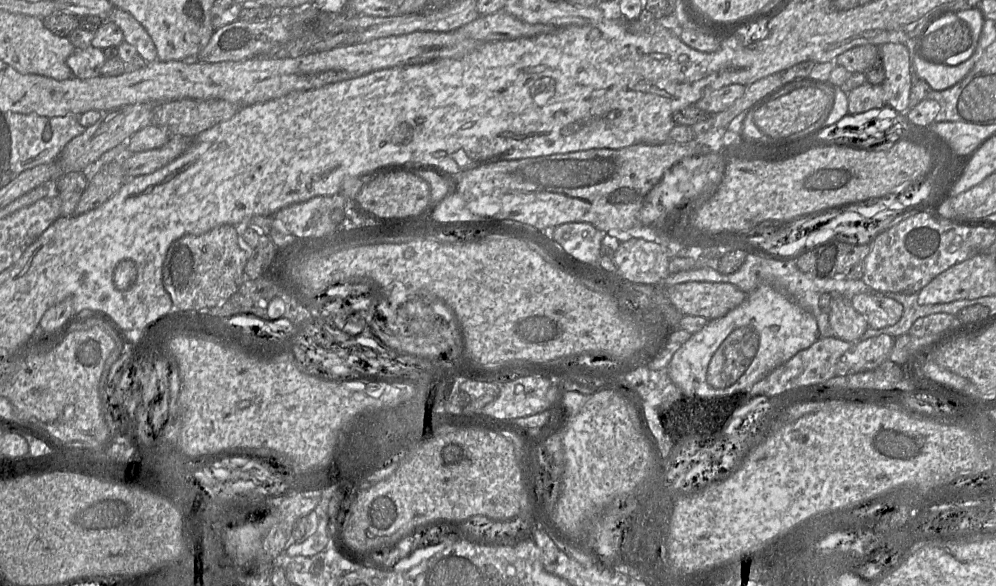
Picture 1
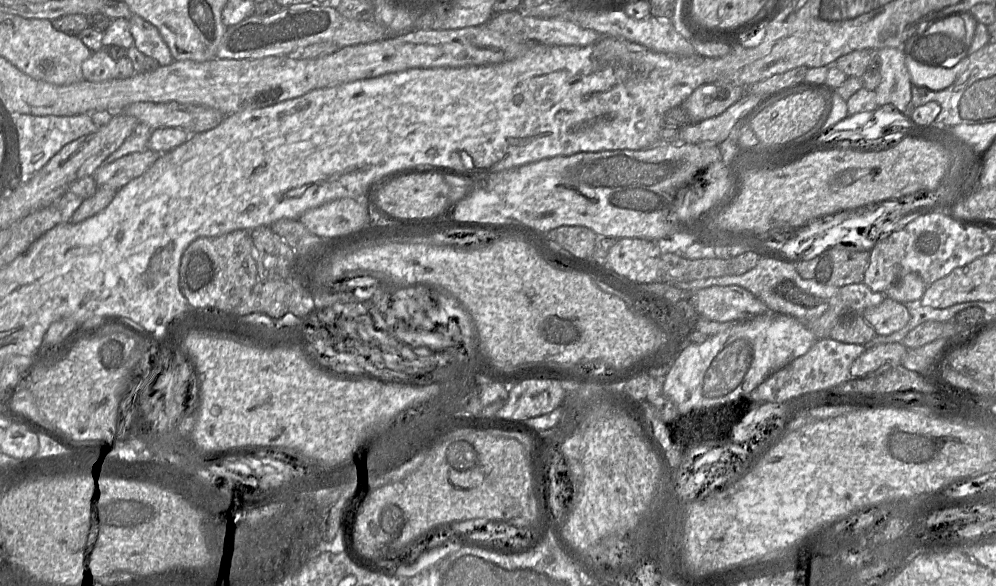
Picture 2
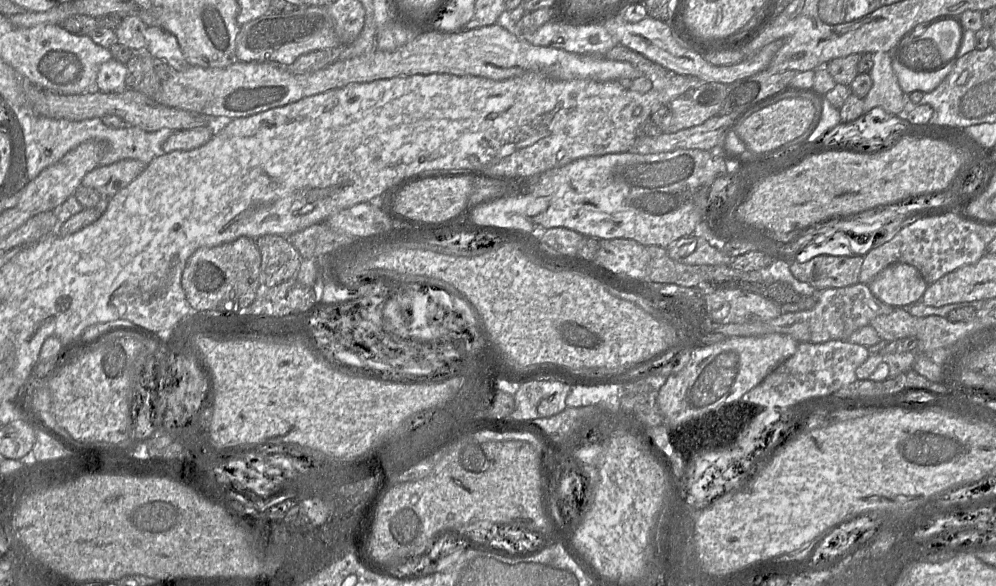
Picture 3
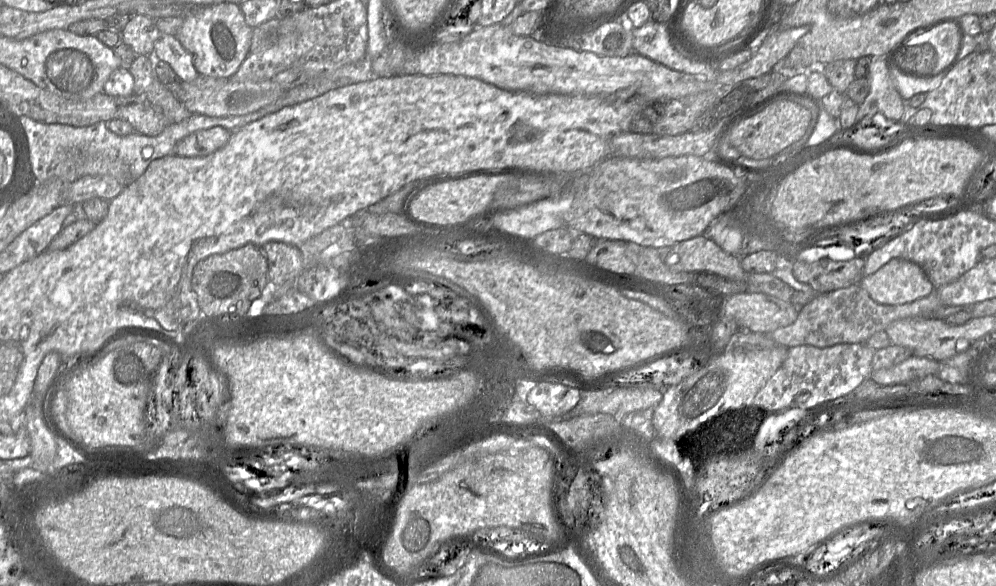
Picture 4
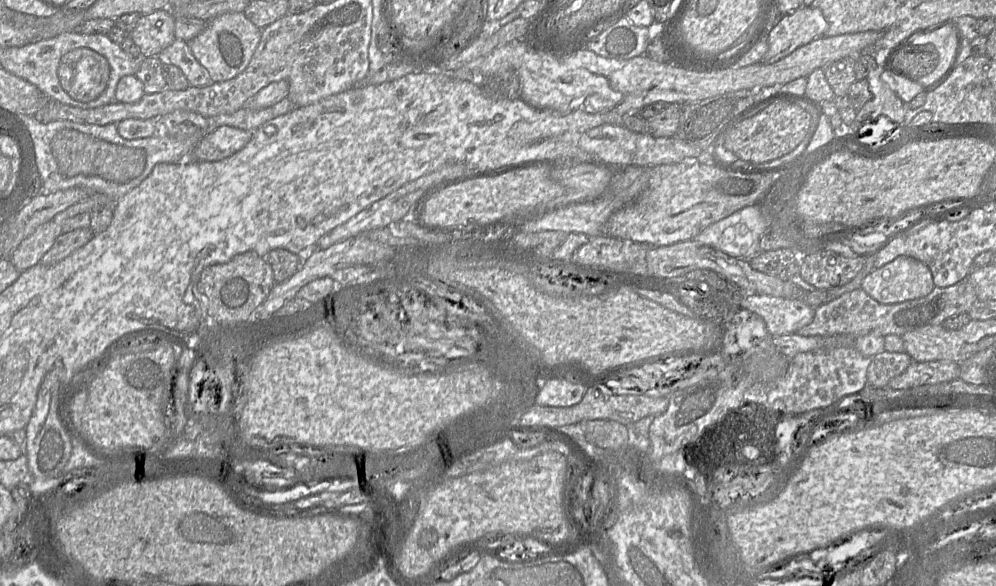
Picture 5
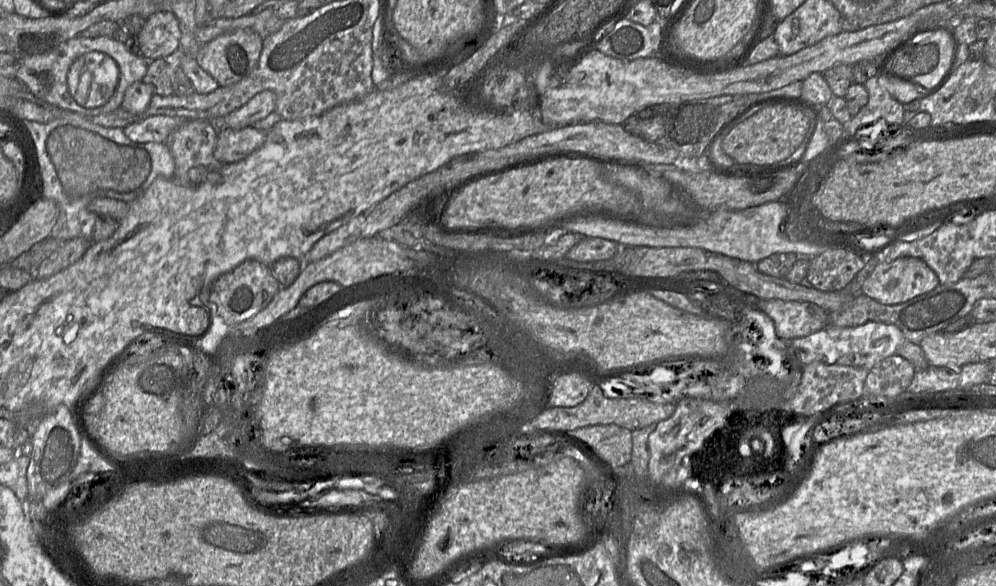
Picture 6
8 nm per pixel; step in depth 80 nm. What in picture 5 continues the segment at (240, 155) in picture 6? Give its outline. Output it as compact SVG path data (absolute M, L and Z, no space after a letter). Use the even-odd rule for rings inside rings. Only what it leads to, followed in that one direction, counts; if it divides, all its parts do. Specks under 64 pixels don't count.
M222 125L206 133L194 146L191 157L198 161L219 161L241 150L252 132Z

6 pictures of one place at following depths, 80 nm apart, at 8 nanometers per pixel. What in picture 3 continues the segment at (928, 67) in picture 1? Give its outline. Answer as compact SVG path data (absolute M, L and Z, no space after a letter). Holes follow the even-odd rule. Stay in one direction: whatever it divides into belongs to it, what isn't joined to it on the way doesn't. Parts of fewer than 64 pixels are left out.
M893 58L892 66L902 91L910 94L914 91L932 92L953 70L955 63L956 60L952 60L945 68L934 72L912 70L896 58Z

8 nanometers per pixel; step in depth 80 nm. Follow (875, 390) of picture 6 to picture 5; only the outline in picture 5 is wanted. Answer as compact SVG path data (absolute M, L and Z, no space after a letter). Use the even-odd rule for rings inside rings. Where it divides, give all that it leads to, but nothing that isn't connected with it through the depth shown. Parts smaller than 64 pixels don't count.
M883 350L872 357L867 370L867 384L885 387L892 378L904 372L911 362L912 357L906 352Z

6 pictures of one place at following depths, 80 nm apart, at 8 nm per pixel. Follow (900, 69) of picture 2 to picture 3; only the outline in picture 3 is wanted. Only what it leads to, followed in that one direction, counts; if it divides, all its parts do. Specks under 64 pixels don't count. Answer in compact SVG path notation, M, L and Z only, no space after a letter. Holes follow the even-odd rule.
M876 52L873 57L874 66L869 72L873 86L864 98L863 113L877 107L897 115L904 108L904 92L893 70L892 52Z

